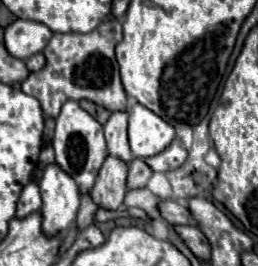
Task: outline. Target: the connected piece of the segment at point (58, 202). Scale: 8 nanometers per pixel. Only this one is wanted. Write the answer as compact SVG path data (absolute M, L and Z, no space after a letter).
M48 165L40 185L42 195L42 231L48 237L56 237L60 231L66 231L78 213L80 193L70 175L64 175L60 167Z

